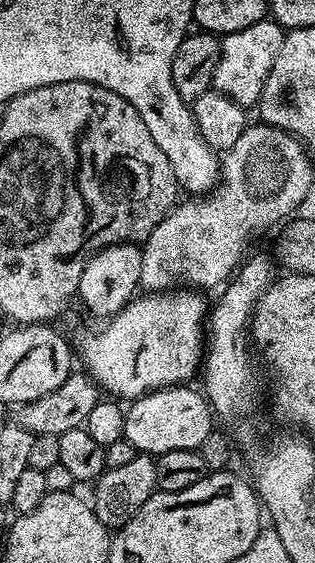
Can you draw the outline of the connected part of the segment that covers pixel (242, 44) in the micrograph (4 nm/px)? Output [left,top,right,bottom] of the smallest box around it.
[213,20,287,108]

